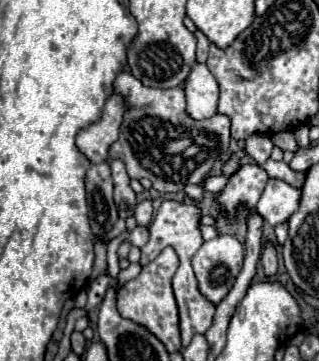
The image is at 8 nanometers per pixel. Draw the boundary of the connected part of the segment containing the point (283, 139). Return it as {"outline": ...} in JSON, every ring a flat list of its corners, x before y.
{"outline":[[283,131,283,133,275,133,273,135,273,143,277,145,277,147,281,147,283,151,285,149,289,149,289,151,299,151,299,145,297,145,297,139,295,139,295,135,291,133,291,131]]}

